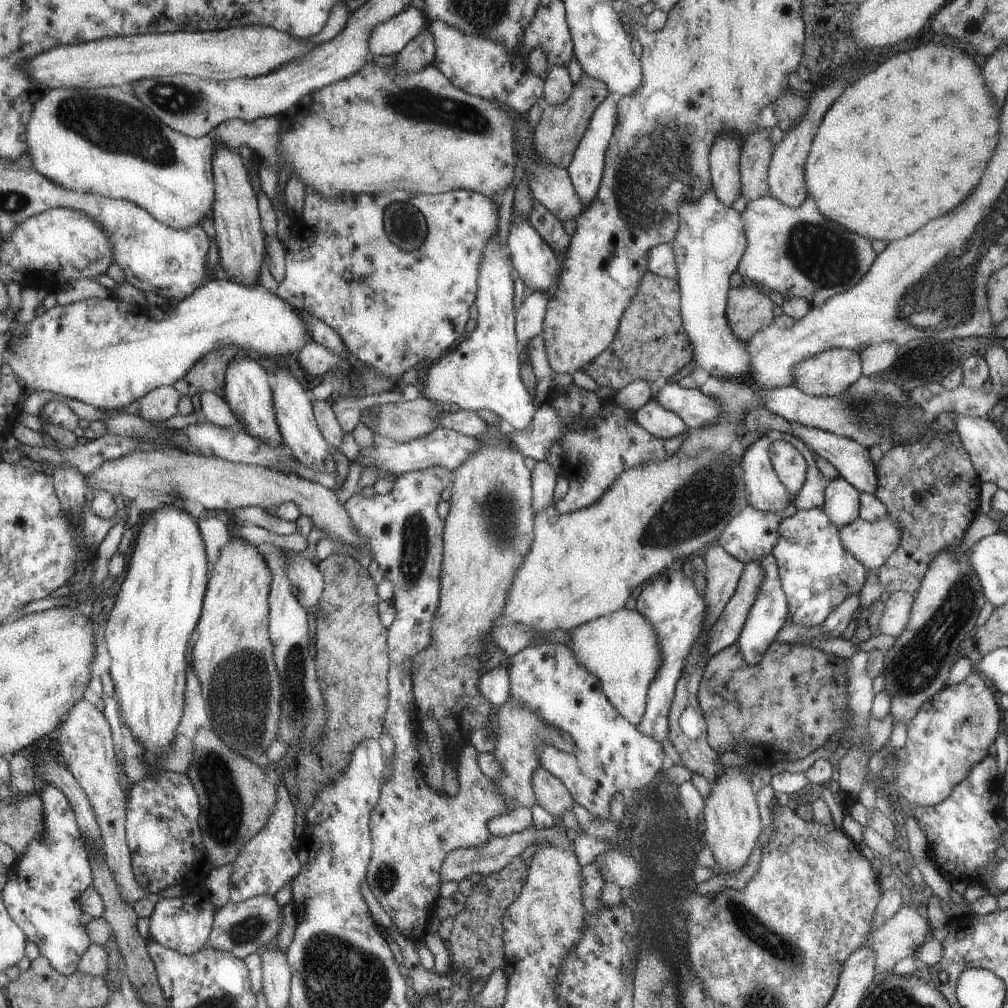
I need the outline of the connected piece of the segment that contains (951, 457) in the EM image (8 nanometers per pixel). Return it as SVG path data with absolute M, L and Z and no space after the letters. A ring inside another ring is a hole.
M956 412L940 414L933 419L932 428L939 433L930 432L927 436L931 440L923 437L920 441L908 445L892 445L885 449L882 460L876 464L876 474L878 478L878 488L874 496L886 506L889 517L896 526L902 530L903 540L898 544L888 560L879 568L878 578L884 592L904 591L916 594L930 562L934 561L934 556L944 550L944 548L957 548L962 544L968 526L981 508L981 485L983 482L974 468L966 449L962 447L961 438L956 432L954 424Z

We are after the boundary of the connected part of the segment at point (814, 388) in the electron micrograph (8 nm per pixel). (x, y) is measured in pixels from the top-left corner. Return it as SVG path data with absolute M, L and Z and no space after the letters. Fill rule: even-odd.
M834 348L824 350L820 354L814 354L810 358L806 358L804 362L800 362L794 368L794 382L792 386L796 386L798 390L802 390L804 394L815 397L834 397L846 392L862 376L862 363L859 352Z

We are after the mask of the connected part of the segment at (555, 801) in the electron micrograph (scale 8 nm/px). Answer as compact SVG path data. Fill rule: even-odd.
M545 768L534 770L533 787L537 805L552 814L557 821L573 808L575 802L570 791L557 776L552 776Z

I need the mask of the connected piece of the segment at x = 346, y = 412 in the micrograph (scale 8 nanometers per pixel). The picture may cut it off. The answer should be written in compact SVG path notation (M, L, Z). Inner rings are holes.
M386 391L380 394L364 395L363 397L339 398L333 405L338 422L346 433L352 432L361 421L362 412L371 406L379 404L397 403L404 401L402 393Z

